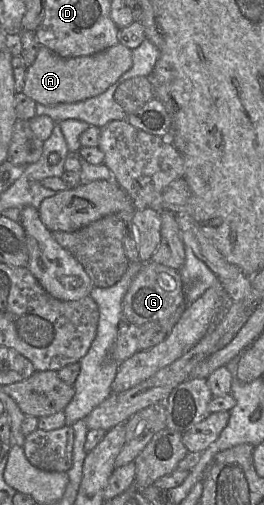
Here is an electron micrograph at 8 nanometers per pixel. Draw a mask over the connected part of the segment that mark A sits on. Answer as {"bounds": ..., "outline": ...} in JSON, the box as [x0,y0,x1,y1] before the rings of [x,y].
{"bounds":[22,43,132,106],"outline":[[[117,43],[93,55],[62,58],[40,44],[35,61],[26,70],[22,93],[36,104],[47,106],[95,97],[105,92],[132,67],[131,52],[131,49]]]}

